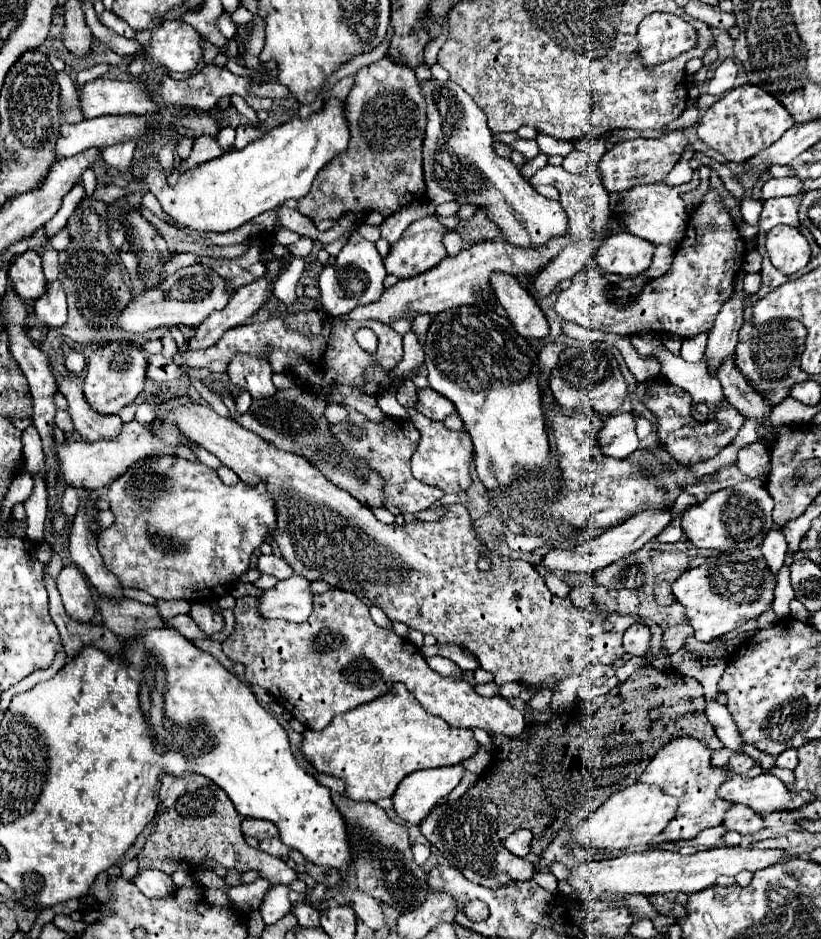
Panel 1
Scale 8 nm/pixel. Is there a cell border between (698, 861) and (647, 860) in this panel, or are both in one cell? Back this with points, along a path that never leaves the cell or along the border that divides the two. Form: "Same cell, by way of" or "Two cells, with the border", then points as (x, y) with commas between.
Same cell, by way of (672, 859)

